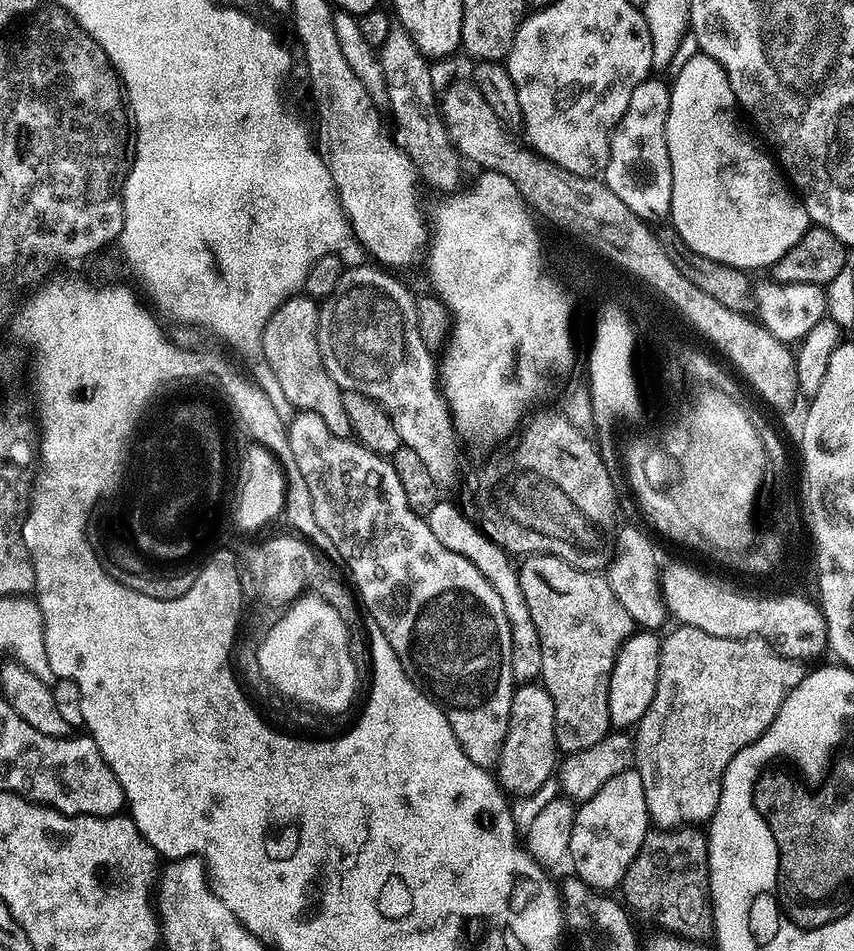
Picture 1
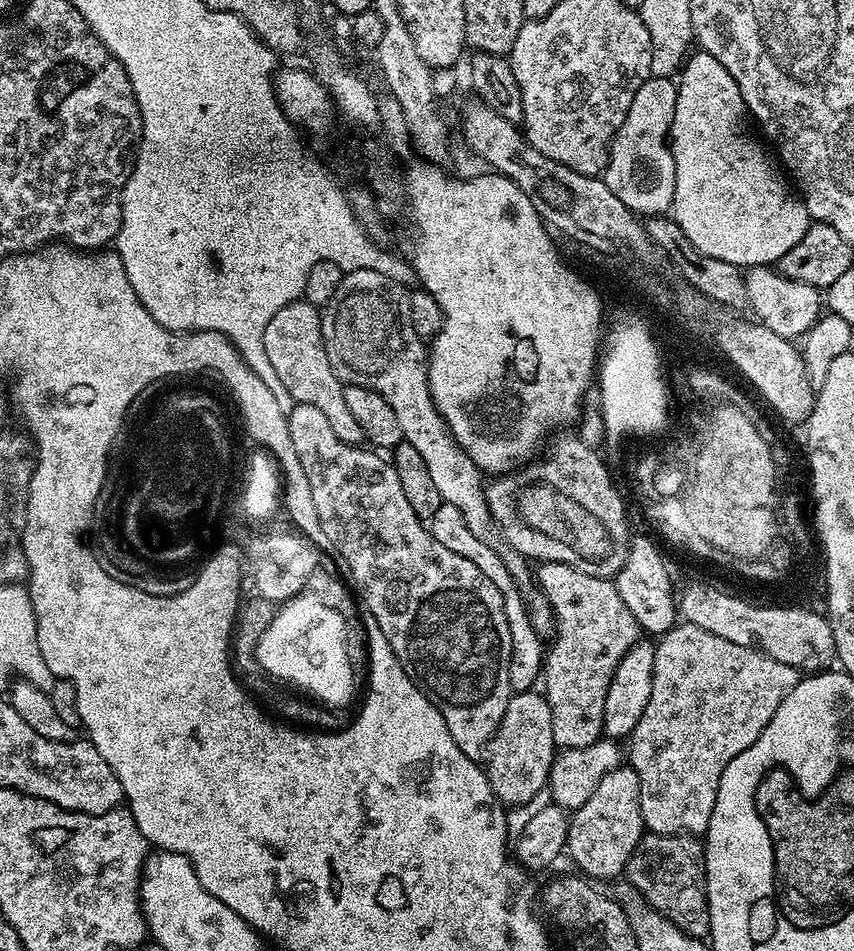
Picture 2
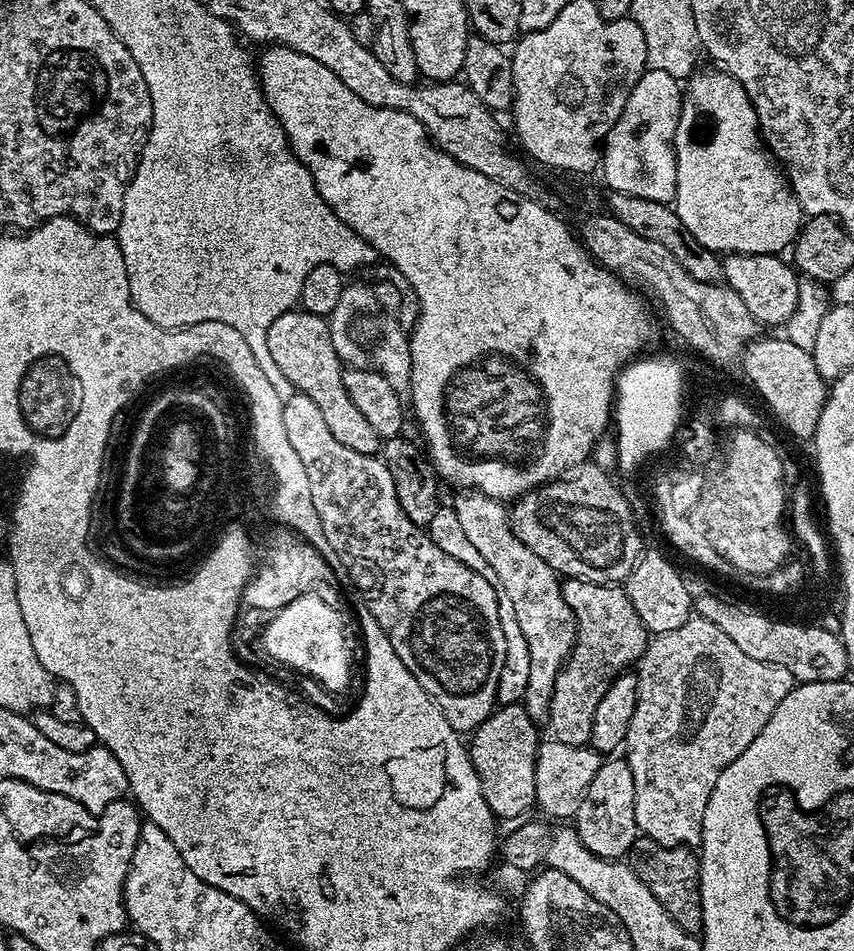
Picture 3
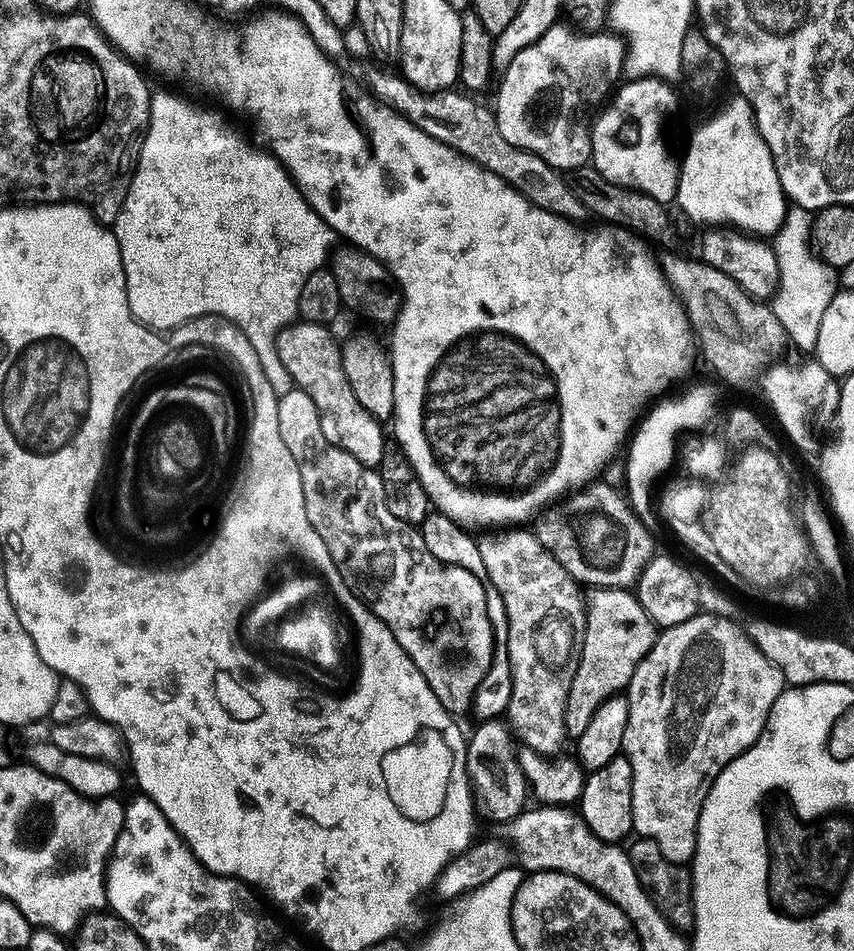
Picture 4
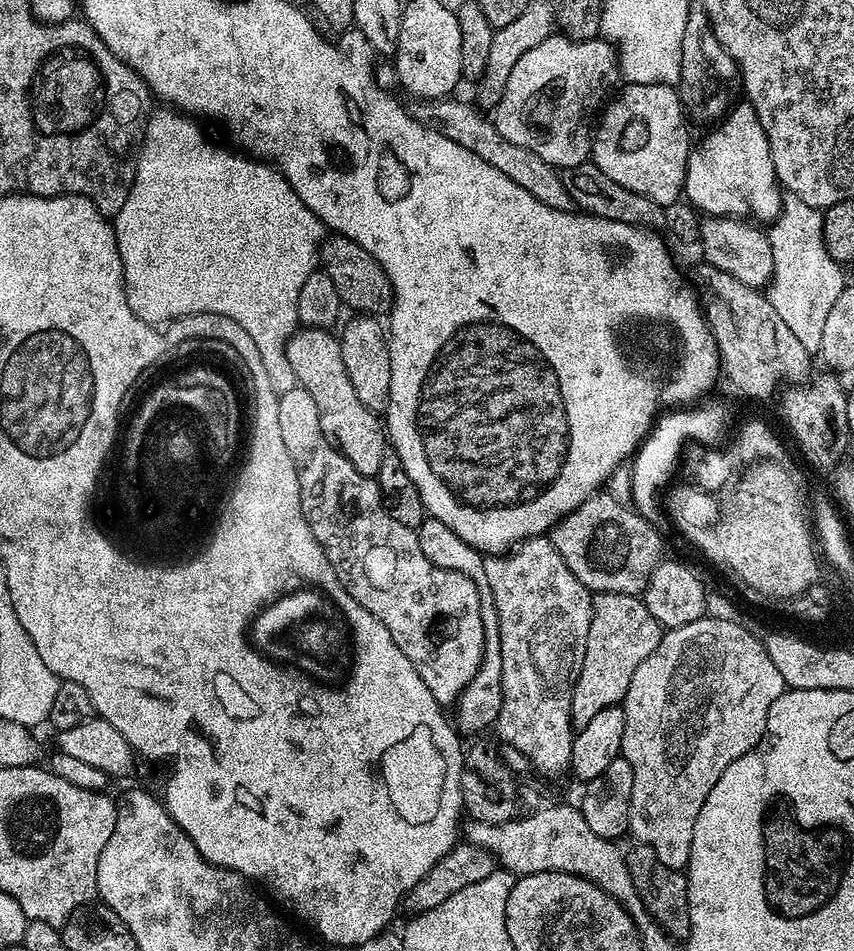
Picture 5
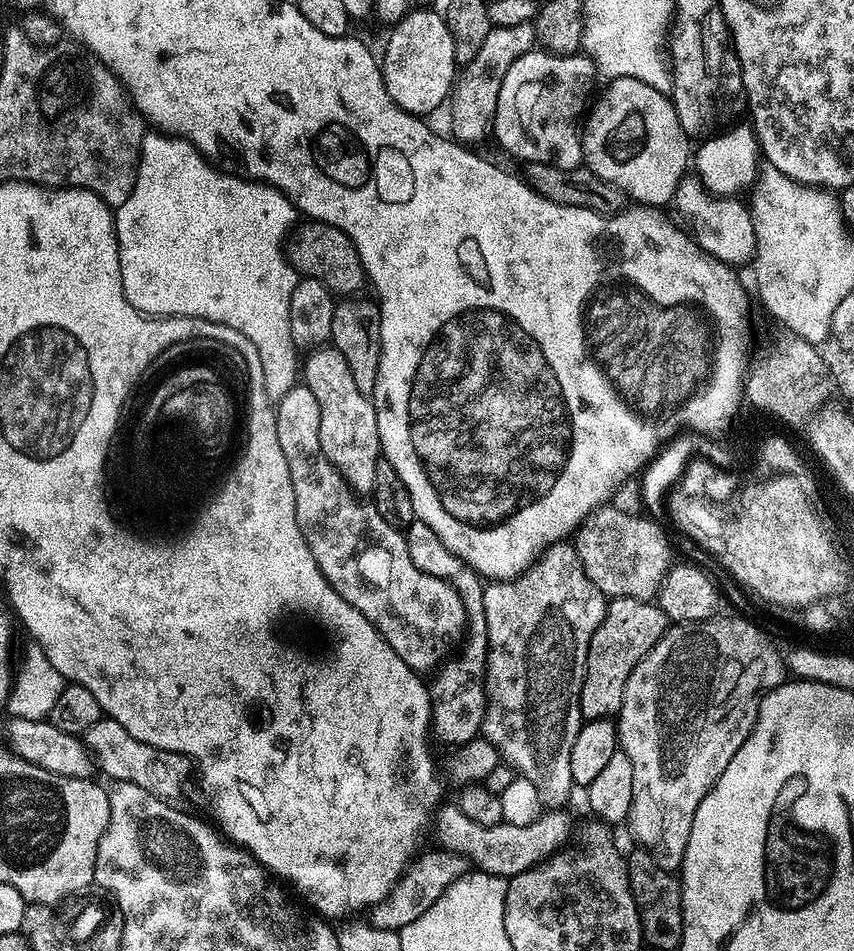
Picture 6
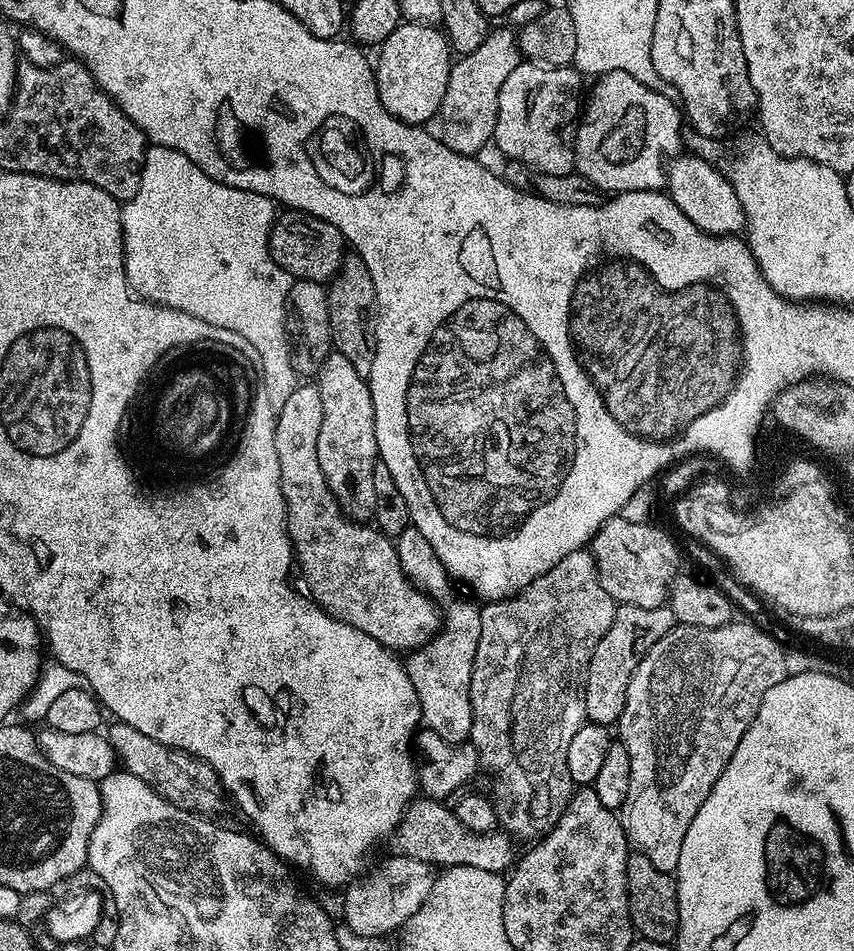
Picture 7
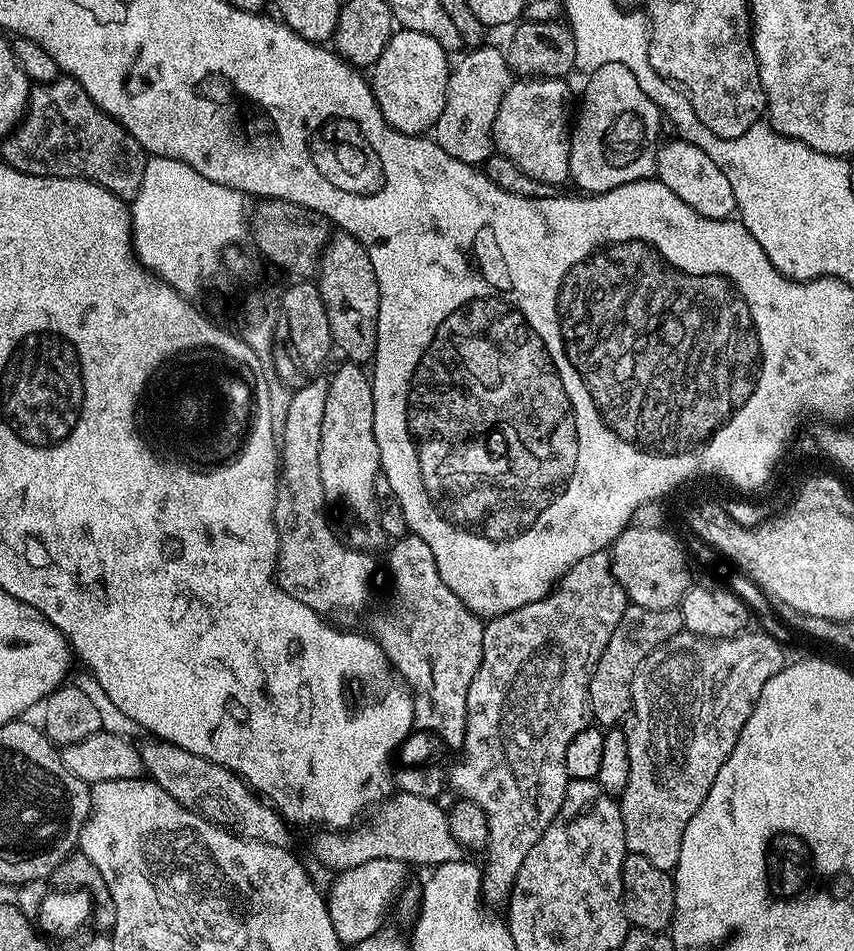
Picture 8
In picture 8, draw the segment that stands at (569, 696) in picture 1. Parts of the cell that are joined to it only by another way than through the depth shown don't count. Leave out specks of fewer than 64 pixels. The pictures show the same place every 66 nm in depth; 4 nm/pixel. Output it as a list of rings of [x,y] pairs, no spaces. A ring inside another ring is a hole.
[[[632,604],[626,609],[618,626],[614,626],[614,634],[610,634],[610,642],[606,642],[606,650],[602,650],[602,658],[598,658],[598,666],[594,666],[594,674],[590,678],[588,712],[601,729],[614,728],[627,721],[632,711],[632,683],[642,662],[655,648],[679,634],[683,627],[679,607],[646,610]]]

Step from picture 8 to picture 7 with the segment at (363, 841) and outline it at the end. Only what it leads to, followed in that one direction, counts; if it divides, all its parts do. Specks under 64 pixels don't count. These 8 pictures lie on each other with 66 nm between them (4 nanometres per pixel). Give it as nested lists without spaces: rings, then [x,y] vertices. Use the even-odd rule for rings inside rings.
[[[417,798],[408,805],[400,824],[391,834],[391,844],[391,851],[395,855],[418,858],[418,862],[426,862],[440,870],[454,866],[475,866],[477,870],[504,874],[518,859],[513,837],[500,830],[472,832],[462,826],[455,811],[447,803],[425,798]]]

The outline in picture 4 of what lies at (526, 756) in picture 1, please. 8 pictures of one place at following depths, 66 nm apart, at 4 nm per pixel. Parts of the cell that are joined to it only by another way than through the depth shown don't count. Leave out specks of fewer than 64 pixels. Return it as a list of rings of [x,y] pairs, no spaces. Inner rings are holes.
[[[503,719],[485,720],[475,725],[466,743],[468,745],[468,779],[472,782],[472,799],[476,801],[476,811],[488,820],[505,820],[511,822],[525,811],[530,800],[530,789],[527,778],[517,756],[518,744],[514,732]]]

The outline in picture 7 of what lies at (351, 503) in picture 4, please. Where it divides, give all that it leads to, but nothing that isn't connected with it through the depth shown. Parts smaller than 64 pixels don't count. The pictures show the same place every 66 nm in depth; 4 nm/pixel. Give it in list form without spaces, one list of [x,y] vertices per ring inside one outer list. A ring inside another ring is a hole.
[[[297,386],[286,401],[286,406],[282,406],[282,410],[276,414],[274,448],[278,450],[280,485],[288,515],[288,536],[292,539],[298,572],[300,568],[308,583],[307,591],[331,616],[370,634],[370,638],[377,640],[383,648],[390,648],[397,654],[408,654],[423,648],[442,627],[441,609],[437,601],[408,579],[398,562],[396,545],[389,537],[382,535],[375,526],[367,528],[364,524],[355,524],[347,520],[352,518],[342,514],[341,506],[322,474],[322,466],[318,466],[318,430],[322,430],[322,398],[315,386]]]

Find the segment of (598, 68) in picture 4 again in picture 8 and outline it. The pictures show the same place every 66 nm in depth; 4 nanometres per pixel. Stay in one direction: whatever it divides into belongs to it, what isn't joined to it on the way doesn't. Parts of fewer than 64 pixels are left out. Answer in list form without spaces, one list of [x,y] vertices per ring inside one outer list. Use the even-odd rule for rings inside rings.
[[[564,78],[517,79],[506,90],[502,98],[502,106],[498,110],[498,118],[494,118],[492,127],[492,143],[499,155],[505,156],[530,178],[553,186],[559,186],[563,180],[569,179],[570,146],[572,145],[570,121],[574,116],[574,100],[572,104],[572,92],[568,89],[568,82]]]

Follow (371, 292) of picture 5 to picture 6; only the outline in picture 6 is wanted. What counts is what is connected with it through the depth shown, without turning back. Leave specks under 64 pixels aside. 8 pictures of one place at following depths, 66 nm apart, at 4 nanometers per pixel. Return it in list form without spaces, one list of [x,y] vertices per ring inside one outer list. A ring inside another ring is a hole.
[[[304,223],[295,229],[286,248],[288,259],[292,261],[297,273],[313,280],[320,280],[337,297],[355,297],[359,293],[356,291],[363,286],[364,282],[366,284],[366,273],[354,242],[350,242],[345,232],[329,224]]]

